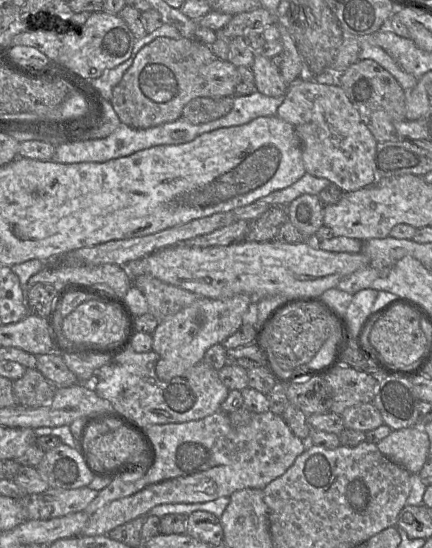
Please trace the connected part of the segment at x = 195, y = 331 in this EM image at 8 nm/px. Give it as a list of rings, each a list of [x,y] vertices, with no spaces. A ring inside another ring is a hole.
[[[247,294],[224,299],[198,297],[187,307],[159,321],[152,334],[152,350],[158,354],[155,367],[157,377],[171,380],[202,361],[211,346],[222,344],[242,325],[242,317],[252,301],[253,298]]]

